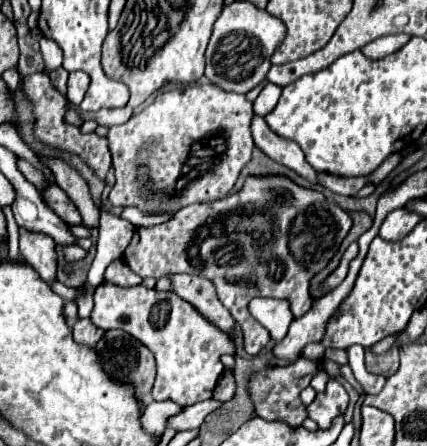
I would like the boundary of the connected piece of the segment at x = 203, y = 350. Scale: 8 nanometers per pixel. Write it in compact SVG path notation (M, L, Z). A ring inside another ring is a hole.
M102 282L94 294L94 310L90 314L90 320L102 330L120 328L130 336L134 336L136 340L140 340L144 346L148 346L154 352L158 366L158 376L152 388L154 400L172 400L182 408L212 398L216 380L224 370L220 356L232 354L234 350L234 342L228 342L228 338L224 338L220 330L212 330L212 326L208 326L208 322L204 322L204 318L200 318L200 314L196 314L196 310L192 310L192 306L188 306L188 302L184 302L178 294L148 290L142 284L132 288L122 288L112 282Z

